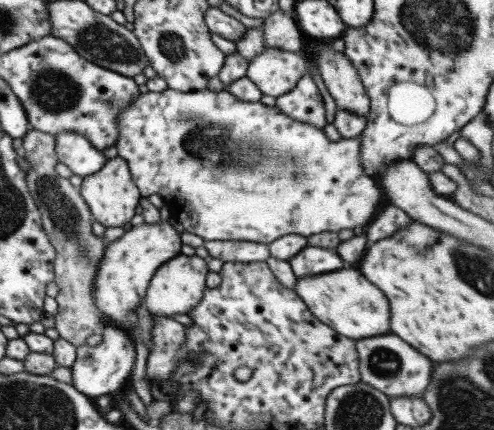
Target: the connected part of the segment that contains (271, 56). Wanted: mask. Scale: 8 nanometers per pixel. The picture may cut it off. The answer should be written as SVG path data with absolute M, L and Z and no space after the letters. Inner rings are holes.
M265 47L248 65L246 77L262 95L278 98L295 88L307 73L304 52Z

